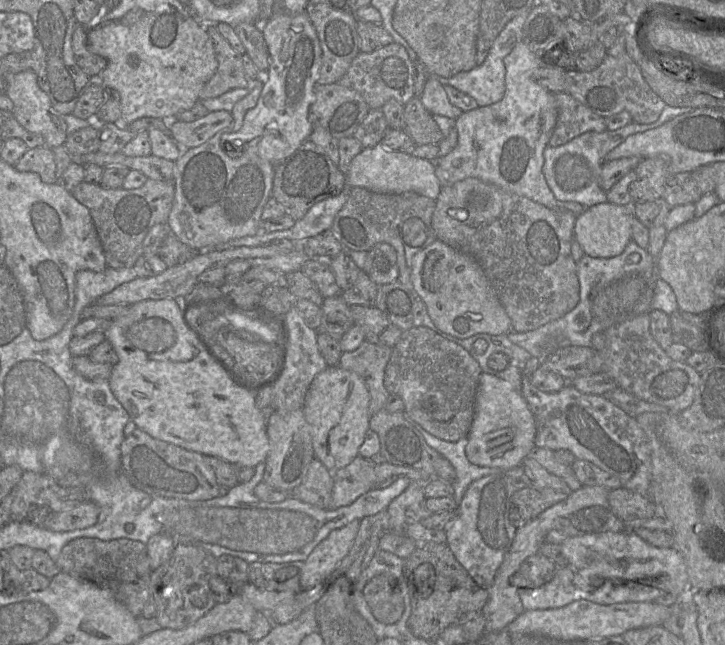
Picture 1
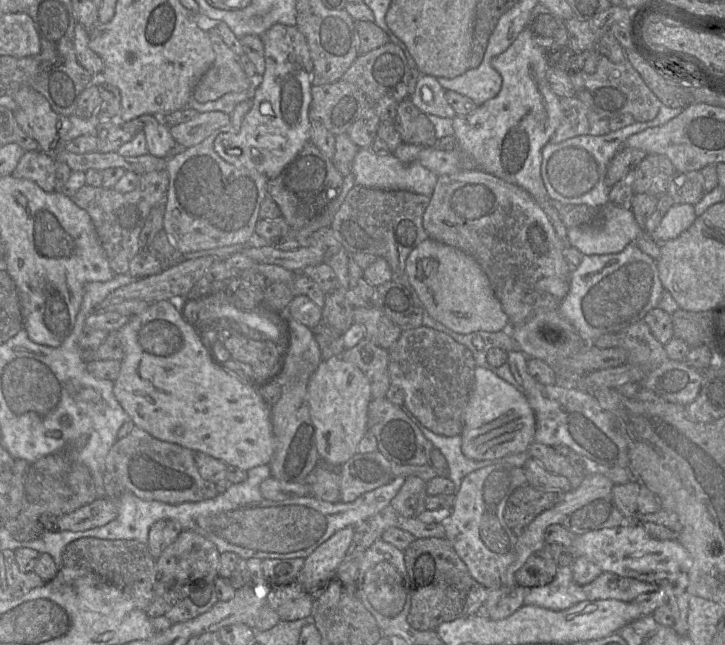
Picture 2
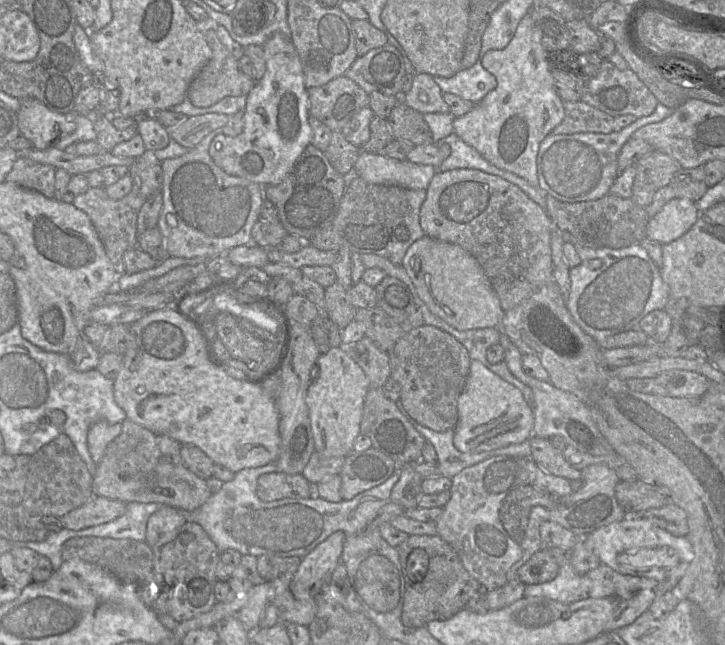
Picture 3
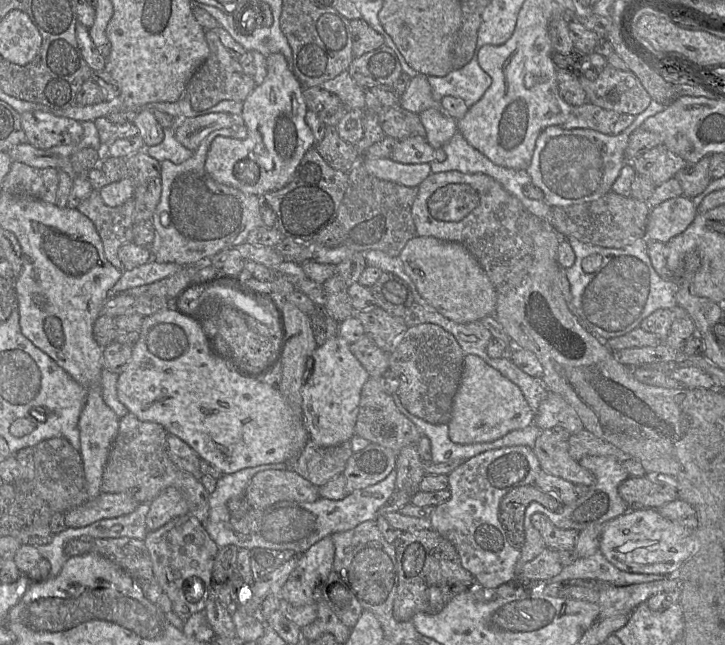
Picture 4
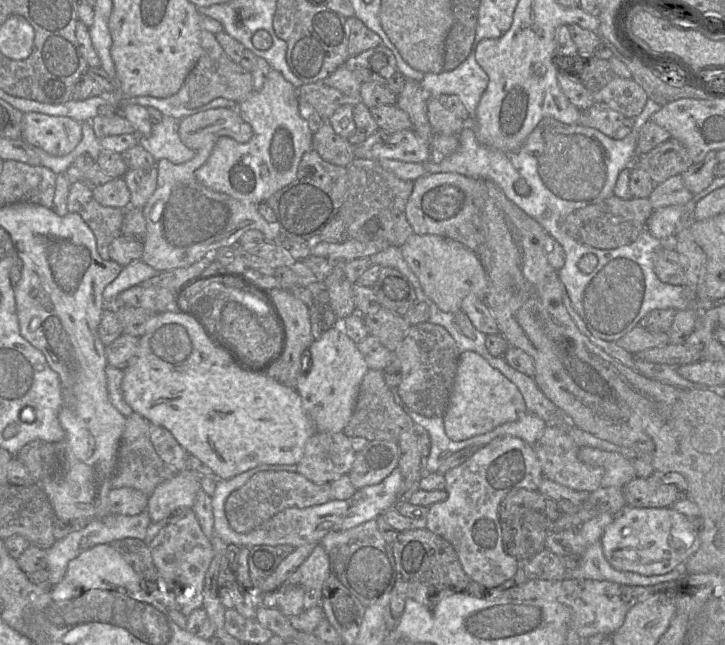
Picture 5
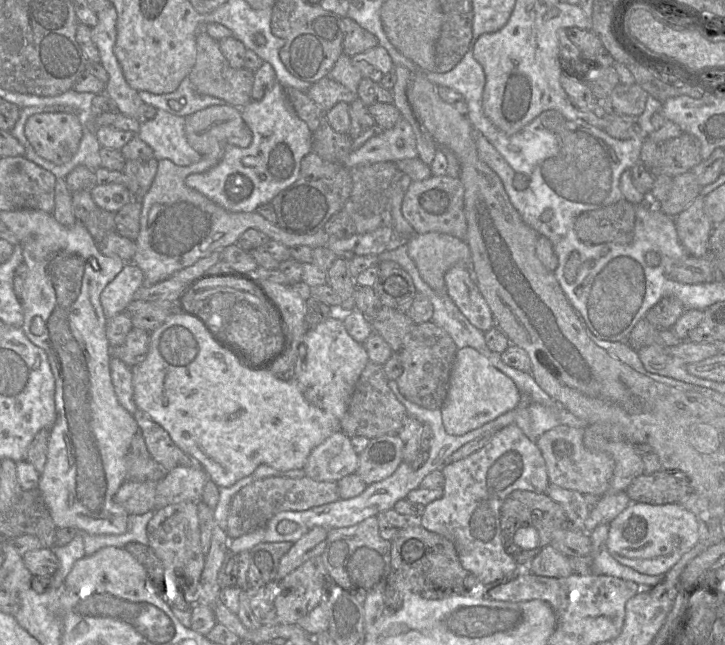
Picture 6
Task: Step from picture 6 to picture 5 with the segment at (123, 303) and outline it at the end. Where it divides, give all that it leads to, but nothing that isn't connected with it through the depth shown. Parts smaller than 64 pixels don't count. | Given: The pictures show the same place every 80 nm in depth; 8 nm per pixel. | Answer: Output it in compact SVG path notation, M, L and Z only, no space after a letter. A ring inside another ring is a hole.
M135 261L122 268L115 280L108 284L103 291L103 300L114 300L120 293L144 281L157 276L160 272L143 261Z

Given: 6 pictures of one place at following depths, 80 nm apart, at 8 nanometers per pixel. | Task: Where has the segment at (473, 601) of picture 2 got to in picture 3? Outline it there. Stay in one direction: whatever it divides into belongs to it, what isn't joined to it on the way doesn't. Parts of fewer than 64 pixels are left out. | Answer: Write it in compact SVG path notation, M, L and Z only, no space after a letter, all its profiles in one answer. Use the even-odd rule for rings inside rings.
M408 535L397 546L404 578L401 621L408 627L426 627L434 620L446 620L466 608L471 600L489 592L463 566L453 547L437 535Z

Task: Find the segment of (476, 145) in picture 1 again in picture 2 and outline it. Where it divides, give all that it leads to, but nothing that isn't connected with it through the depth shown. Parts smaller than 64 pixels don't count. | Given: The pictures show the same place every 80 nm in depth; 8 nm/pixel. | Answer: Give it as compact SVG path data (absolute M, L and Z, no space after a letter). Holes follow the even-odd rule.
M525 28L507 50L492 59L491 65L502 77L502 87L497 96L469 114L453 118L453 135L457 139L454 150L424 147L417 161L437 176L450 175L460 171L460 151L466 153L479 169L527 191L546 213L565 248L569 246L568 229L554 207L541 176L542 149L562 122L560 98L552 91L546 78L548 65L544 49Z

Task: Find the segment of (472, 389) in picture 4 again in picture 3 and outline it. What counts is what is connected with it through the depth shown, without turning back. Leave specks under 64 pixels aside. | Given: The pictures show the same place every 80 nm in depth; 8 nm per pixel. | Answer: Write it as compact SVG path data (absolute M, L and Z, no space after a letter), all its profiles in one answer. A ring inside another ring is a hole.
M471 360L463 392L458 398L458 422L454 446L464 453L480 453L510 444L519 444L533 435L534 412L521 391L490 371L478 360Z

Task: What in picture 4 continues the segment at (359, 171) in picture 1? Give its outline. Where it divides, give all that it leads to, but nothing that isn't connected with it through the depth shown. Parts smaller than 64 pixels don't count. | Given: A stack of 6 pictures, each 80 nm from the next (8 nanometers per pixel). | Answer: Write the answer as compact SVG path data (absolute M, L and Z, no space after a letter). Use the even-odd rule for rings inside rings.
M364 158L369 174L408 187L418 187L431 173L430 163L404 164L389 158Z

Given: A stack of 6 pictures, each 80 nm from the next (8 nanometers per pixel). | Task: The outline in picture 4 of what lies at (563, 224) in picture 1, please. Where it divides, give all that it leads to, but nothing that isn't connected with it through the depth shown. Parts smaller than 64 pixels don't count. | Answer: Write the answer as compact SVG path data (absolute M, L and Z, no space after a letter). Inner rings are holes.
M459 171L431 173L418 186L412 205L412 217L418 236L435 237L465 246L484 269L497 293L507 293L527 274L534 259L537 236L543 220L531 213L519 199L507 192L492 177L482 173L465 174Z

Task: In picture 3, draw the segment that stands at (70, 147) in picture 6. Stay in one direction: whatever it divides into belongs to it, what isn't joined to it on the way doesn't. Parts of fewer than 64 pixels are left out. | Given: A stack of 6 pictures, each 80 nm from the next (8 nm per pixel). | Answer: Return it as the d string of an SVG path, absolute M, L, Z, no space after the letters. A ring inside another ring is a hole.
M21 99L17 111L18 127L34 149L55 148L58 142L76 130L76 124L64 114L49 110L36 99Z

